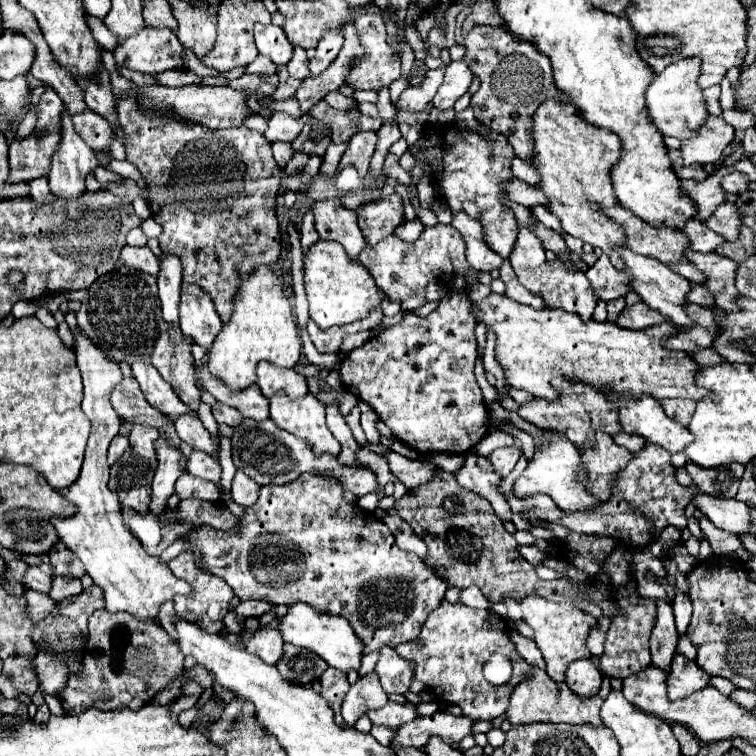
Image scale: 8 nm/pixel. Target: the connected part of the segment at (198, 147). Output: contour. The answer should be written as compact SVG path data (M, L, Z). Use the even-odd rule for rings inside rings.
M133 86L117 94L117 114L125 132L127 160L141 170L147 190L143 194L133 180L109 184L105 190L129 200L143 196L149 202L155 222L163 228L159 236L161 250L181 258L183 282L193 282L207 290L221 320L227 324L241 282L257 266L275 264L281 254L281 226L275 210L281 182L277 178L271 142L245 126L211 130L201 124L181 124L173 116L149 120L137 108L137 90Z

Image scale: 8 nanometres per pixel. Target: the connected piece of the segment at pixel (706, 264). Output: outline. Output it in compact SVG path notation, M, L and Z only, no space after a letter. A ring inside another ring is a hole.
M685 252L687 260L693 262L705 276L707 282L705 286L711 290L711 294L717 300L717 306L723 308L725 312L735 312L737 310L737 288L735 288L735 274L737 274L737 262L711 252L711 254L703 254L703 252Z

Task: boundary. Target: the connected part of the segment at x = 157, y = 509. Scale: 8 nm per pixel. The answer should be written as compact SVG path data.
M159 438L155 442L157 448L157 458L159 458L159 466L153 478L153 492L151 492L151 502L149 502L149 510L153 514L165 514L167 510L167 500L173 496L173 488L177 482L177 476L181 476L181 468L179 468L179 452L169 448L169 444L165 442L165 438Z

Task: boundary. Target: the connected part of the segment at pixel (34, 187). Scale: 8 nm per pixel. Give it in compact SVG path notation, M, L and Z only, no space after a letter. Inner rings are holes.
M41 176L41 178L35 178L29 182L31 186L31 198L41 206L41 204L53 204L57 198L53 196L53 192L49 190L49 184L47 184L47 176Z

